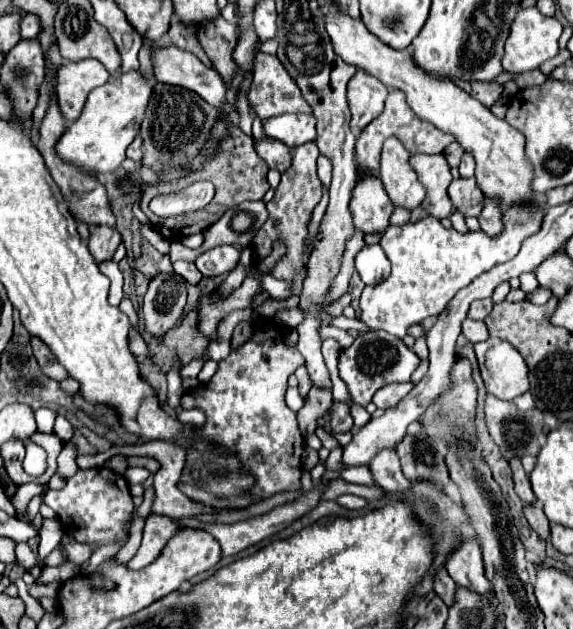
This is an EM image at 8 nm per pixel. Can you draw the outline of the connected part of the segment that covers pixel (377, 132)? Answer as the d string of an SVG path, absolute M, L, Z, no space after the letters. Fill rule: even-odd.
M391 89L389 91L389 97L385 101L385 109L383 113L373 119L361 133L361 137L357 139L357 145L355 145L355 153L357 153L357 167L363 169L363 171L371 171L373 175L377 175L377 169L379 169L379 153L381 153L381 145L387 137L397 137L405 149L409 149L411 155L415 153L443 153L443 149L453 143L455 139L451 135L445 135L441 133L437 127L433 127L431 123L425 123L421 119L417 119L413 115L413 111L409 109L409 105L405 103L405 95L397 89Z

